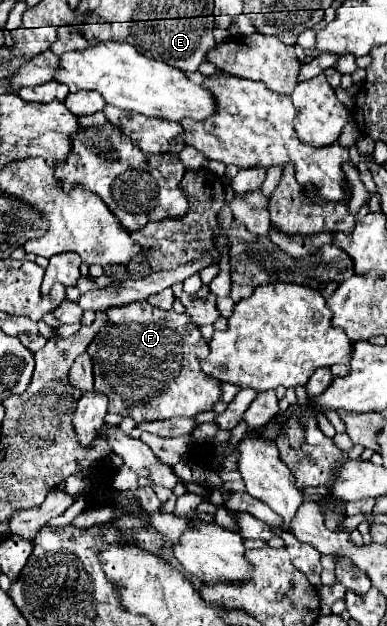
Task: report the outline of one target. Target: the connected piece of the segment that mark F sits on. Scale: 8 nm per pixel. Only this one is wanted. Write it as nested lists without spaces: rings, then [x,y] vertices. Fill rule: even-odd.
[[[143,300],[123,308],[111,308],[105,316],[105,324],[99,328],[85,352],[93,360],[95,392],[107,396],[109,412],[131,416],[137,424],[141,424],[173,416],[193,418],[199,412],[211,410],[211,406],[221,400],[221,382],[207,378],[207,374],[199,370],[199,362],[207,358],[207,342],[187,314],[177,314],[175,310],[159,310]]]

